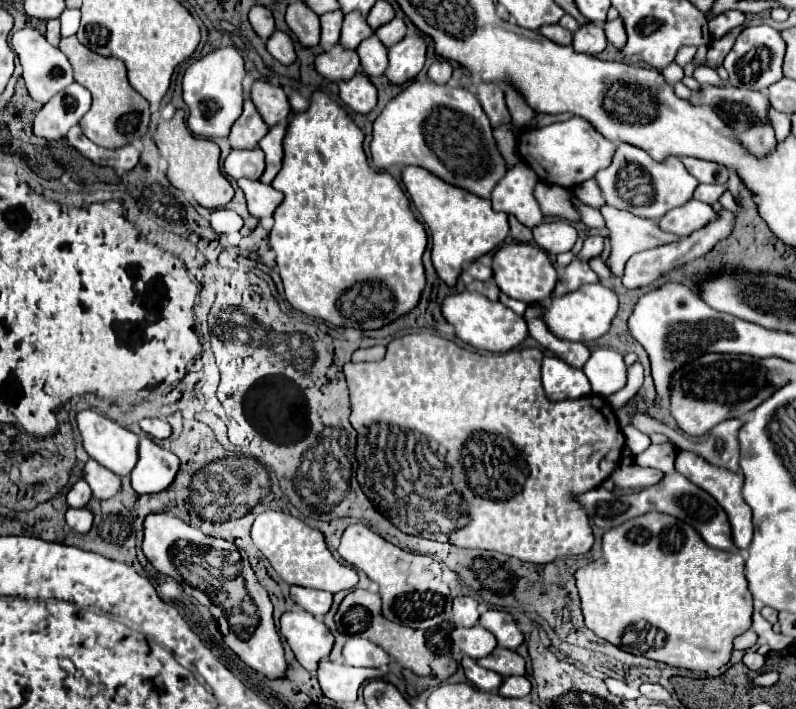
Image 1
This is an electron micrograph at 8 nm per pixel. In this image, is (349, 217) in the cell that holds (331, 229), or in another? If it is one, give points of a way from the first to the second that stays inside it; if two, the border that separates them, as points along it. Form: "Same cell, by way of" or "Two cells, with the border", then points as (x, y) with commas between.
Same cell, by way of (350, 231), (361, 229)

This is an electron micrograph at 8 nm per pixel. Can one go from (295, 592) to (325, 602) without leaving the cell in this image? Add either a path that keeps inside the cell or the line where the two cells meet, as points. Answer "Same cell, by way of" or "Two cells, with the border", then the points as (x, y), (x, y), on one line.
Same cell, by way of (323, 607)

